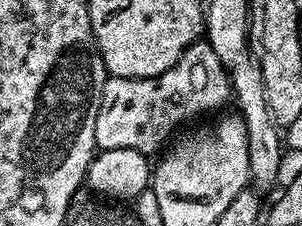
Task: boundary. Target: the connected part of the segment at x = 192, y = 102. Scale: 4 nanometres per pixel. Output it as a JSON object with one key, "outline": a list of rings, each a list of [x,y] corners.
{"outline":[[[202,38],[194,42],[179,58],[179,62],[175,62],[175,66],[163,74],[138,80],[126,76],[109,76],[106,79],[99,102],[99,114],[95,118],[97,148],[160,153],[161,143],[180,124],[230,103],[232,94],[231,77],[223,62],[219,62],[219,54],[211,50],[208,39]]]}

